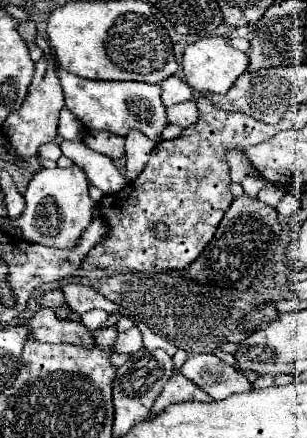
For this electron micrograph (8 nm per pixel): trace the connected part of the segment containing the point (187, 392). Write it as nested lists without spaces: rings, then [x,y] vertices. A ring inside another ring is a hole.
[[[173,374],[171,380],[165,384],[163,392],[159,394],[159,398],[155,400],[151,414],[157,416],[157,414],[161,414],[169,404],[187,402],[187,400],[211,402],[211,396],[209,396],[207,392],[203,392],[197,384],[193,384],[191,380],[187,380],[183,374]]]

